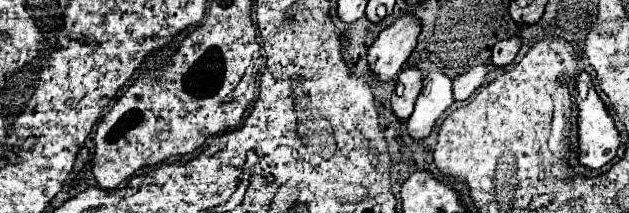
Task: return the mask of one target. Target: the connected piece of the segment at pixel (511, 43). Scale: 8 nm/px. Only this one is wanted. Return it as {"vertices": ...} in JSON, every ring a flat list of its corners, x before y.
{"vertices":[[509,38,505,42,497,42,497,46,493,46,493,58,491,58,493,64,497,68,509,66,515,60,519,48,521,48,521,40,519,38]]}

